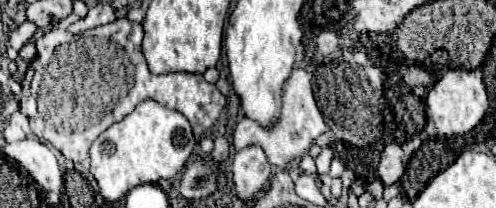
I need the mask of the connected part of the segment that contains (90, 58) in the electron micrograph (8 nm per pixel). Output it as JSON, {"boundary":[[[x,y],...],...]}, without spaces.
{"boundary":[[[72,16],[62,20],[56,28],[48,30],[42,38],[36,40],[38,56],[32,60],[30,68],[26,70],[24,84],[28,86],[26,94],[26,104],[24,98],[20,102],[20,110],[30,118],[30,128],[34,135],[42,142],[50,142],[54,148],[58,149],[68,160],[74,163],[74,169],[80,172],[95,192],[98,192],[98,185],[90,173],[90,147],[92,142],[114,122],[122,120],[128,116],[140,102],[152,98],[166,108],[172,108],[188,118],[192,124],[194,136],[200,138],[220,116],[220,112],[226,106],[226,98],[218,92],[218,88],[202,78],[202,74],[184,74],[184,72],[174,72],[168,76],[156,76],[148,70],[146,60],[140,52],[142,44],[142,24],[132,22],[128,18],[118,18],[112,24],[98,26],[92,30],[86,30],[82,34],[70,34],[68,26],[72,24]]]}

